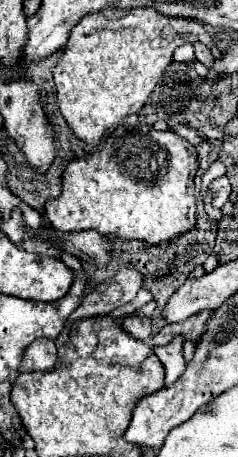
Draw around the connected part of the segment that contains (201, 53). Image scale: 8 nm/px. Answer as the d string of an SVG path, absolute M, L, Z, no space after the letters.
M194 42L194 50L196 50L196 60L198 60L200 64L204 64L206 68L210 68L212 62L214 62L212 52L210 52L204 44L200 44L200 42Z

